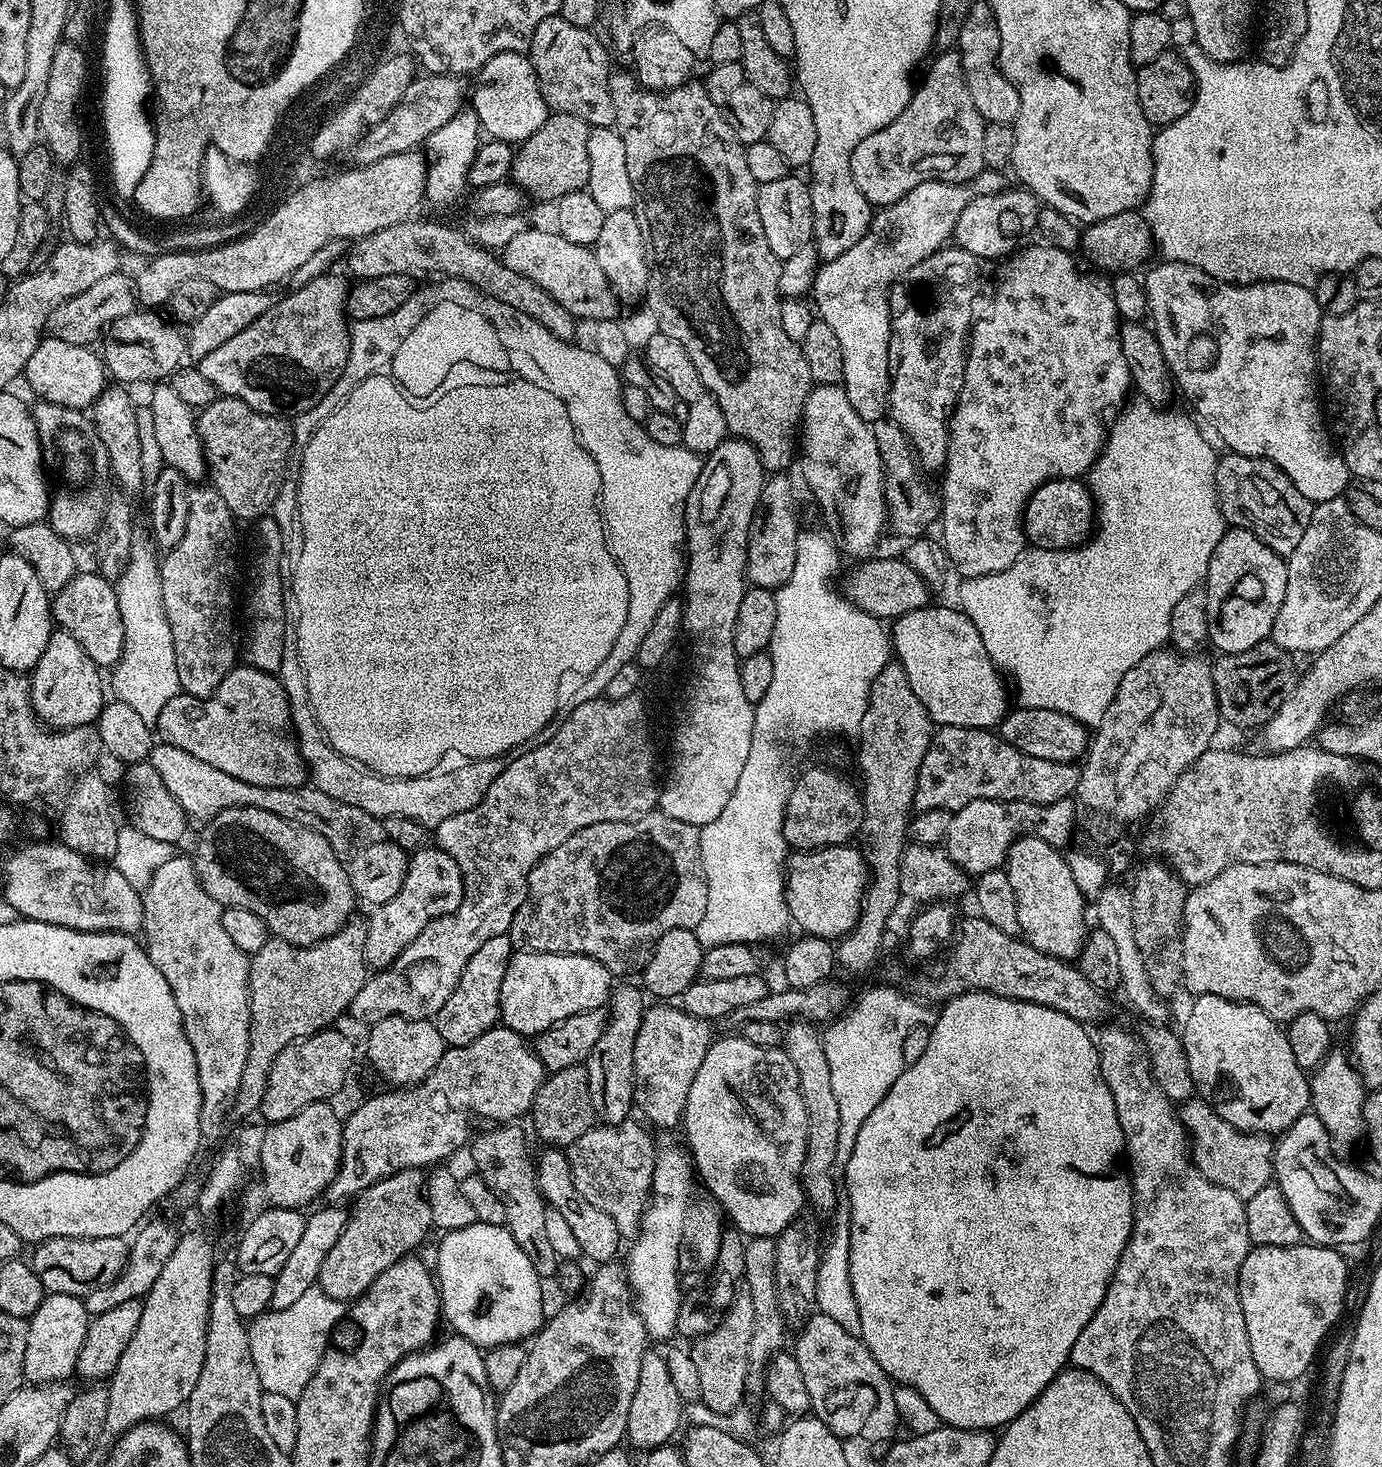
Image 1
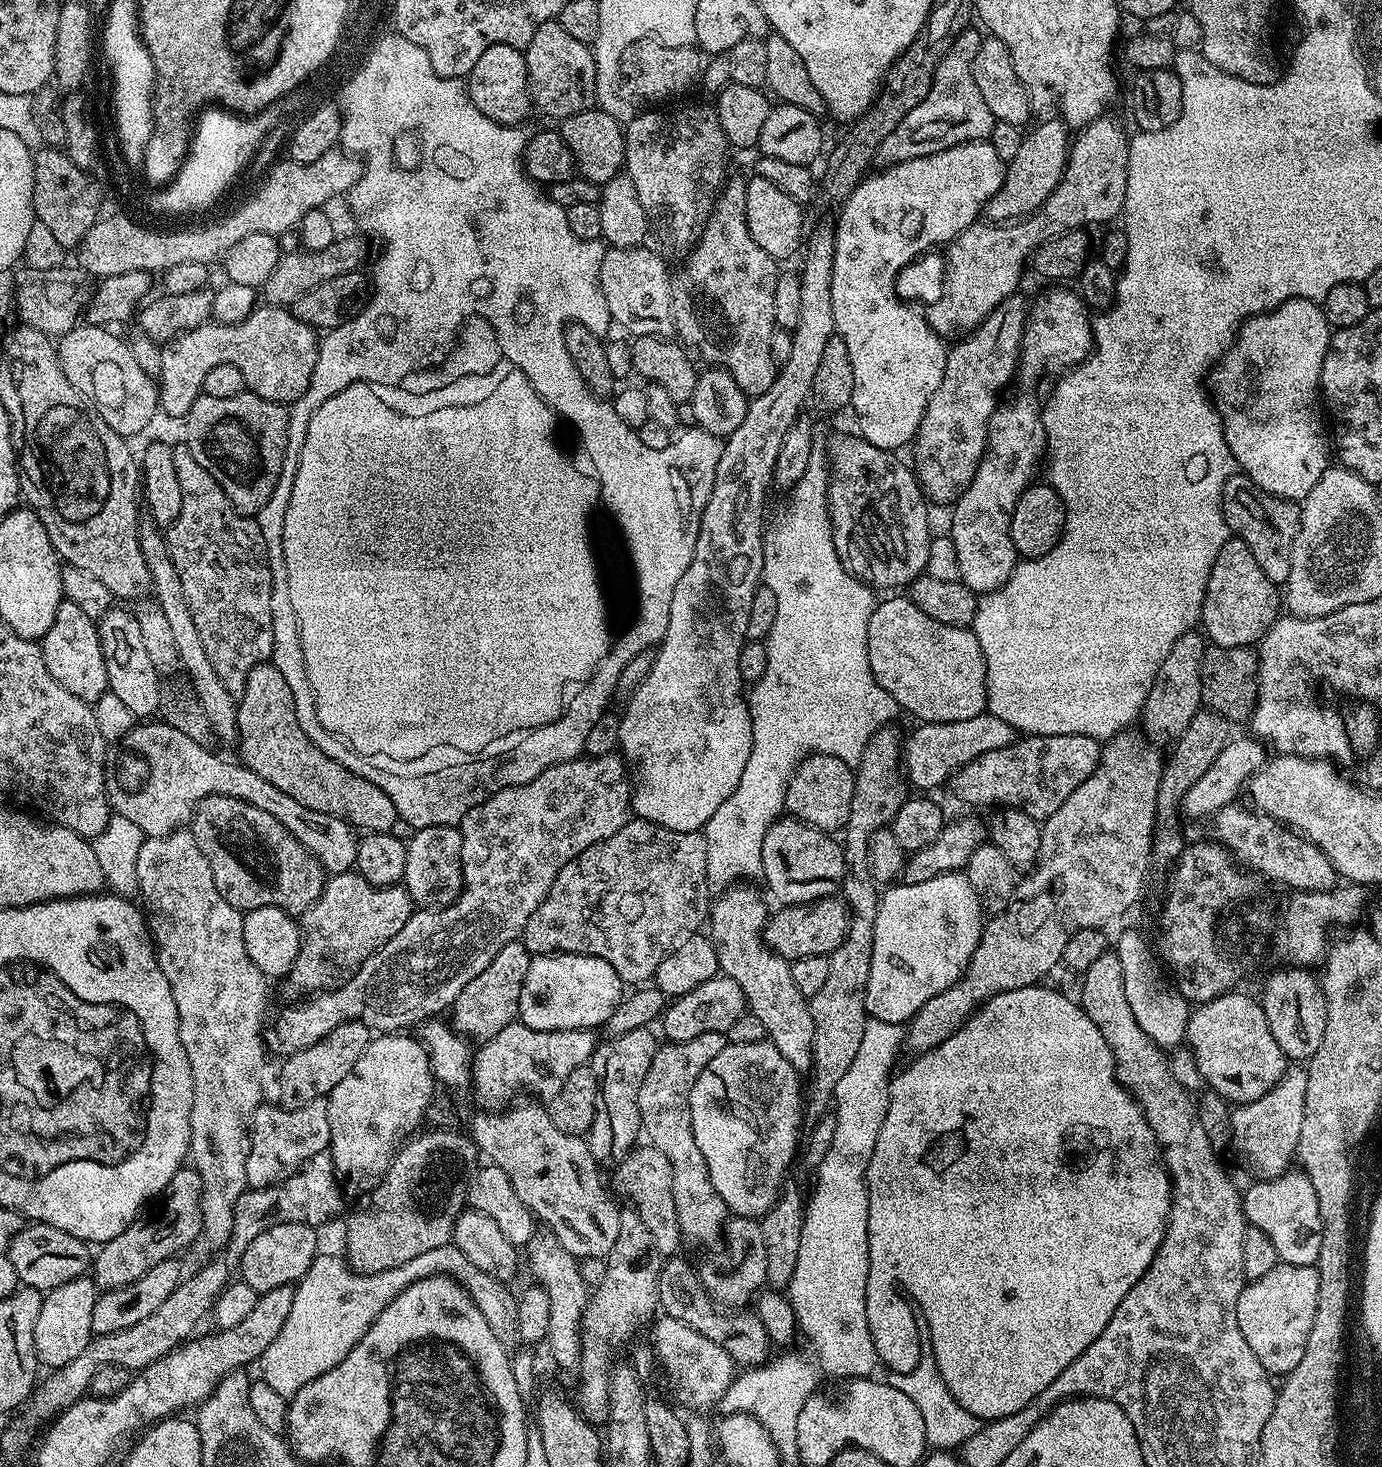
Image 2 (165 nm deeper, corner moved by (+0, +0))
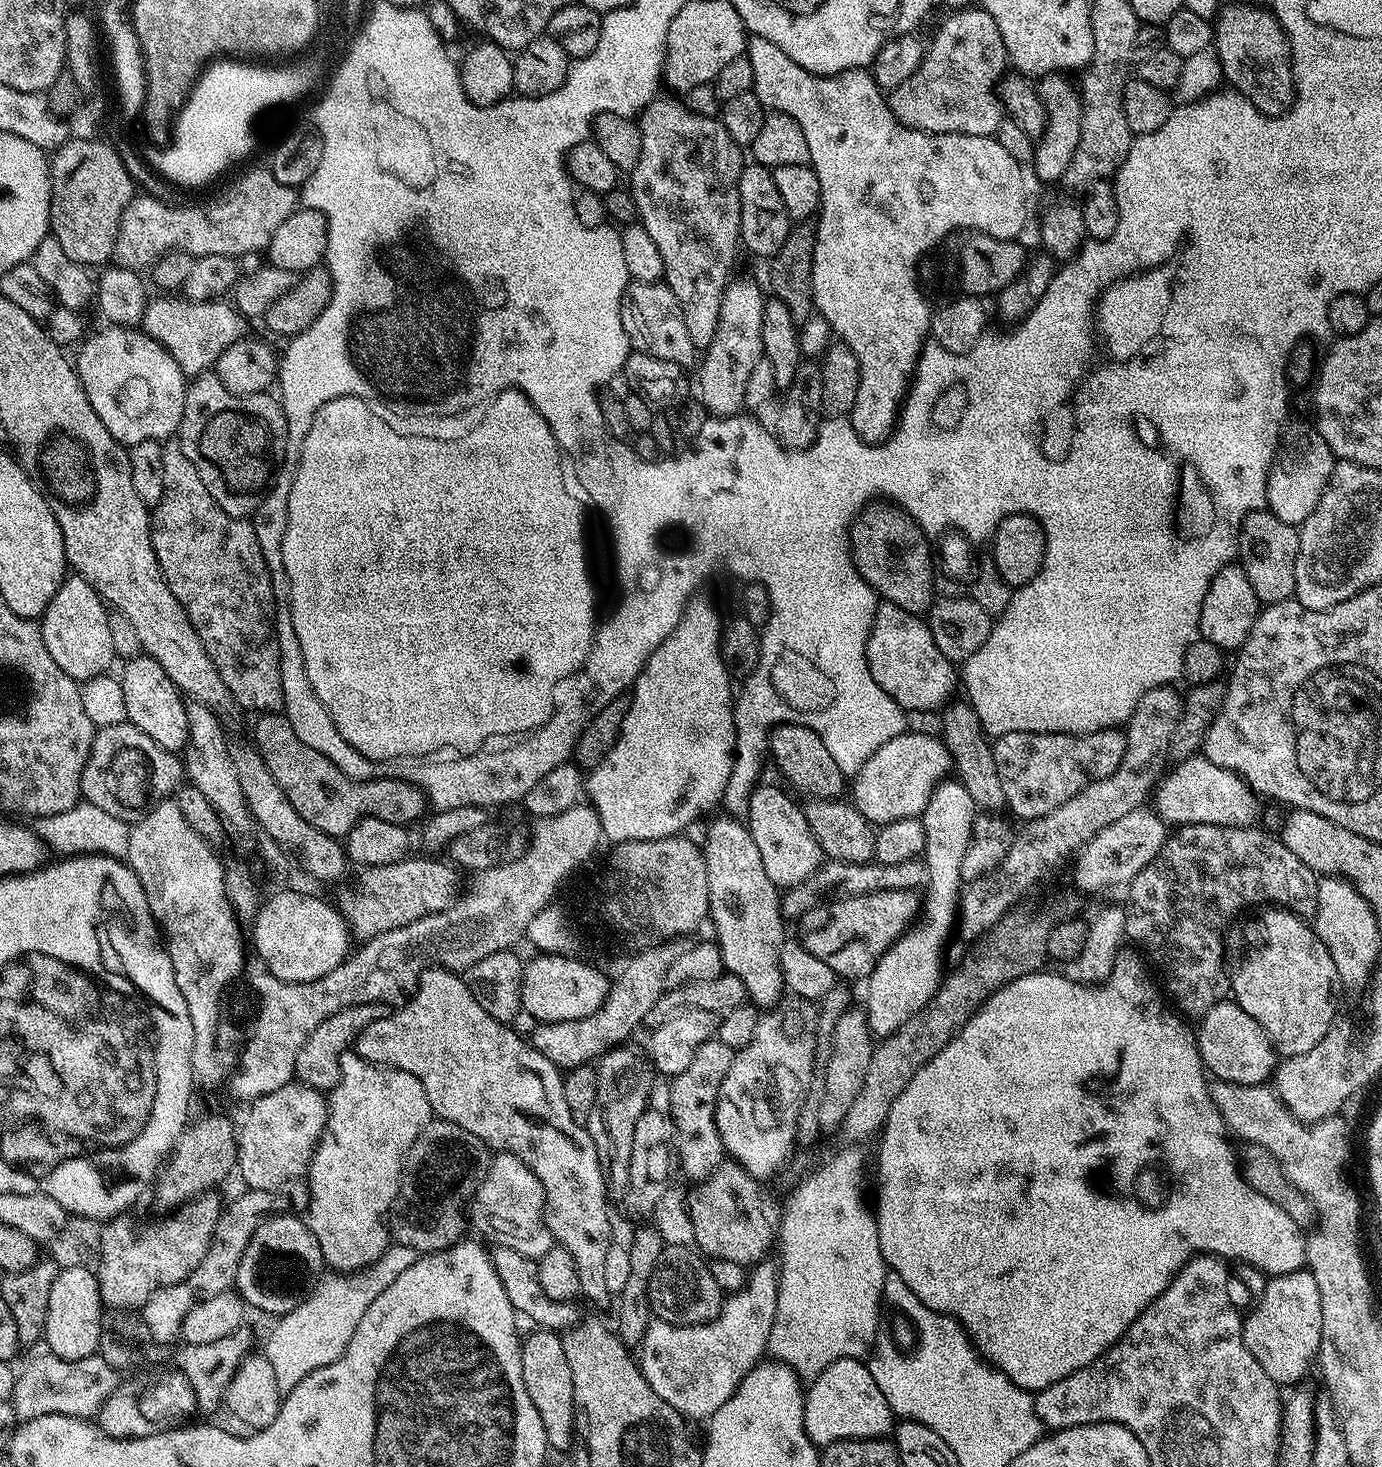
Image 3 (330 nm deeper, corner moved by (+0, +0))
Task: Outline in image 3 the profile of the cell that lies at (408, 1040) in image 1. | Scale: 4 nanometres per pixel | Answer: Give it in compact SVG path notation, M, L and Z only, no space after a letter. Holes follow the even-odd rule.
M354 1050L342 1054L340 1081L330 1089L326 1099L328 1102L326 1131L320 1137L320 1145L316 1148L316 1153L312 1155L312 1162L308 1165L306 1173L306 1183L308 1185L306 1223L308 1229L314 1234L314 1238L318 1238L318 1246L322 1246L325 1265L337 1273L351 1274L368 1268L382 1255L390 1243L390 1233L384 1219L387 1217L394 1198L400 1189L400 1176L404 1173L404 1158L407 1156L412 1143L418 1138L418 1134L427 1126L429 1120L433 1119L432 1107L426 1098L426 1090L422 1090L422 1082L418 1082L418 1078L414 1078L414 1074L406 1074L397 1068L386 1068L379 1064L371 1064L368 1060L363 1060Z

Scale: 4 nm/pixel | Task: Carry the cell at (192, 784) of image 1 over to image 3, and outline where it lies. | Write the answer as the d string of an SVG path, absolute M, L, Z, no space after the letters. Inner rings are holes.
M125 722L118 726L99 729L92 739L90 758L80 775L80 795L87 803L106 810L106 814L114 814L114 818L135 822L141 820L153 804L169 799L185 783L185 780L185 765L177 753L162 750L162 746L154 742L154 738L142 734L142 730Z

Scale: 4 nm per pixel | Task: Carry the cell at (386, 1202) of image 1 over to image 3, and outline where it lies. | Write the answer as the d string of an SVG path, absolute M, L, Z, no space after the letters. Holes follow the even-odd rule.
M433 1118L418 1134L404 1158L404 1173L400 1176L400 1189L386 1217L391 1239L402 1246L410 1246L418 1254L446 1250L465 1239L466 1209L472 1203L472 1195L478 1190L488 1169L490 1150L470 1130L454 1126L450 1122Z

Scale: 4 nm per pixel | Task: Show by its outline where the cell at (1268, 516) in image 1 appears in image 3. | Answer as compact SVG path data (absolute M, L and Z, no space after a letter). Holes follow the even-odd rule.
M1251 512L1245 518L1238 537L1238 563L1246 570L1246 578L1250 578L1250 586L1254 586L1254 594L1260 599L1261 605L1277 604L1295 597L1294 566L1298 562L1299 545L1297 525L1282 522L1282 518L1273 512Z

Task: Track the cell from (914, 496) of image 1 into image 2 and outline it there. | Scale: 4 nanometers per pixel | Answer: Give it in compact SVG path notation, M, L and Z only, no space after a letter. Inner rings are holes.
M1008 296L979 326L961 339L965 339L961 344L951 345L942 382L938 382L938 390L934 390L926 406L910 448L916 481L933 505L951 505L974 478L984 456L988 423L998 407L996 395L1018 370L1020 346L1030 307L1029 301L1024 301L1022 296Z

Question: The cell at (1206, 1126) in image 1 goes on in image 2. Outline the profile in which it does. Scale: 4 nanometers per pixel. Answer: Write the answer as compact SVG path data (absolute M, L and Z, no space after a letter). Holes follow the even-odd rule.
M1300 1066L1289 1067L1274 1090L1262 1094L1249 1104L1237 1104L1231 1109L1231 1143L1248 1159L1248 1168L1257 1172L1261 1181L1274 1180L1289 1171L1296 1156L1298 1138L1302 1138L1302 1114L1306 1114L1307 1071Z

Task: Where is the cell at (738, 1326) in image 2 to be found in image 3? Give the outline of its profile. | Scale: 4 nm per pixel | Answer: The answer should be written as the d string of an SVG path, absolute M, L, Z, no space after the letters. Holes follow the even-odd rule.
M669 1244L662 1250L658 1258L658 1266L654 1266L654 1274L648 1283L648 1297L655 1319L664 1320L667 1324L704 1324L713 1320L724 1305L726 1293L714 1282L714 1274L706 1263L705 1257L691 1247L683 1248Z

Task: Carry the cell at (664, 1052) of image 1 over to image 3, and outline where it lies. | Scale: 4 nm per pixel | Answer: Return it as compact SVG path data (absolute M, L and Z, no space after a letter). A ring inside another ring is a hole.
M713 1038L696 1048L690 1066L686 1066L682 1074L671 1077L672 1089L668 1092L667 1107L676 1124L678 1168L692 1182L710 1178L710 1174L714 1174L714 1170L718 1170L718 1166L722 1166L726 1159L724 1143L716 1125L716 1103L720 1097L722 1080L726 1078L730 1062L734 1062L735 1057L736 1053L730 1046L726 1046L726 1042Z

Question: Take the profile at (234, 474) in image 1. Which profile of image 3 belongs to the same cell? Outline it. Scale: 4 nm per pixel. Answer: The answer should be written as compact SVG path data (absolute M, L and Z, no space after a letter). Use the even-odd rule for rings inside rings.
M215 371L191 377L184 393L184 409L178 429L182 454L194 462L202 486L226 514L251 517L266 498L288 445L284 408L275 395L264 392L238 397L230 394Z

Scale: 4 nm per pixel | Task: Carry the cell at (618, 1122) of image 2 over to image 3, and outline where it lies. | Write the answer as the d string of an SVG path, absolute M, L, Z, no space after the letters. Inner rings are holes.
M621 1046L604 1053L595 1065L598 1074L598 1098L586 1125L590 1138L598 1150L602 1178L609 1201L623 1201L630 1182L630 1150L634 1150L634 1126L638 1118L649 1111L648 1095L652 1092L654 1069L645 1053L636 1048Z

